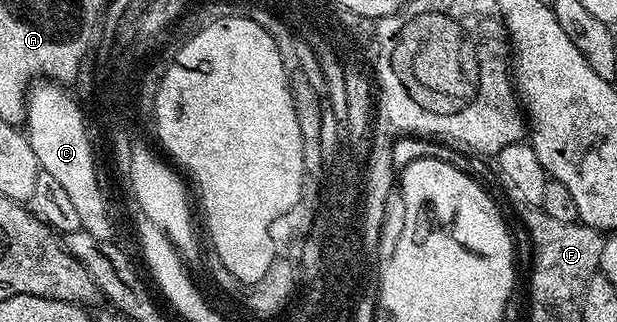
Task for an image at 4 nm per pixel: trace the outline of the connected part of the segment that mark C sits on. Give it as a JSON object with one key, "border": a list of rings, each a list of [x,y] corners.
{"border":[[[47,79],[41,80],[29,88],[26,136],[30,147],[34,147],[34,155],[38,159],[41,170],[54,175],[54,180],[66,190],[72,205],[76,208],[81,230],[94,235],[94,239],[112,241],[114,237],[112,235],[112,217],[108,214],[108,201],[104,198],[104,189],[100,186],[99,175],[96,174],[98,166],[94,161],[91,139],[88,135],[88,122],[81,102],[71,92],[68,94],[64,89],[67,88]]]}

